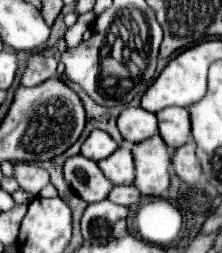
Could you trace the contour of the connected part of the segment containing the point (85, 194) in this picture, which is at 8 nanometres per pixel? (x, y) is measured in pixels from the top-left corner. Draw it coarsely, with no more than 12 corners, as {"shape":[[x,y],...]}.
{"shape":[[82,155],[66,159],[64,179],[86,203],[112,183]]}

